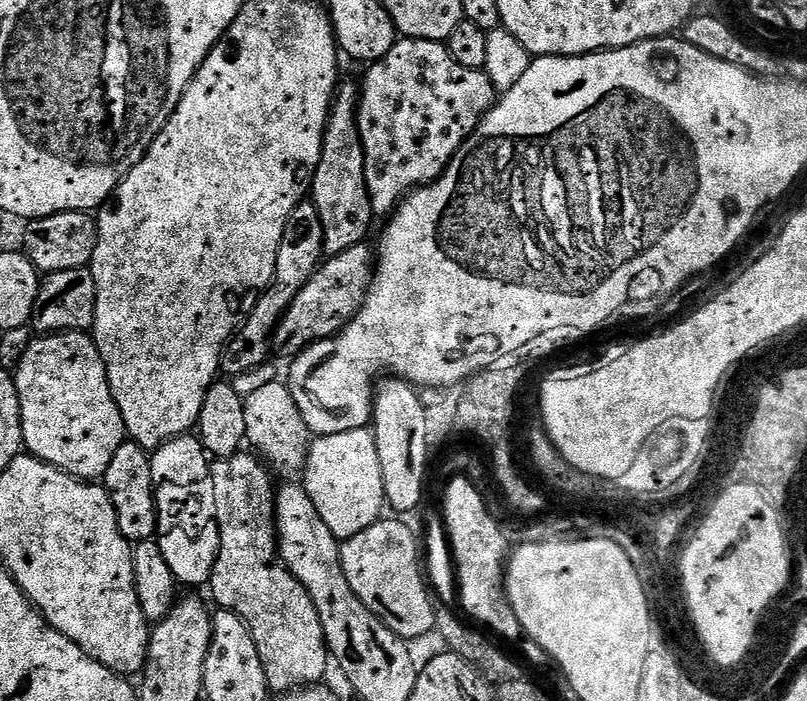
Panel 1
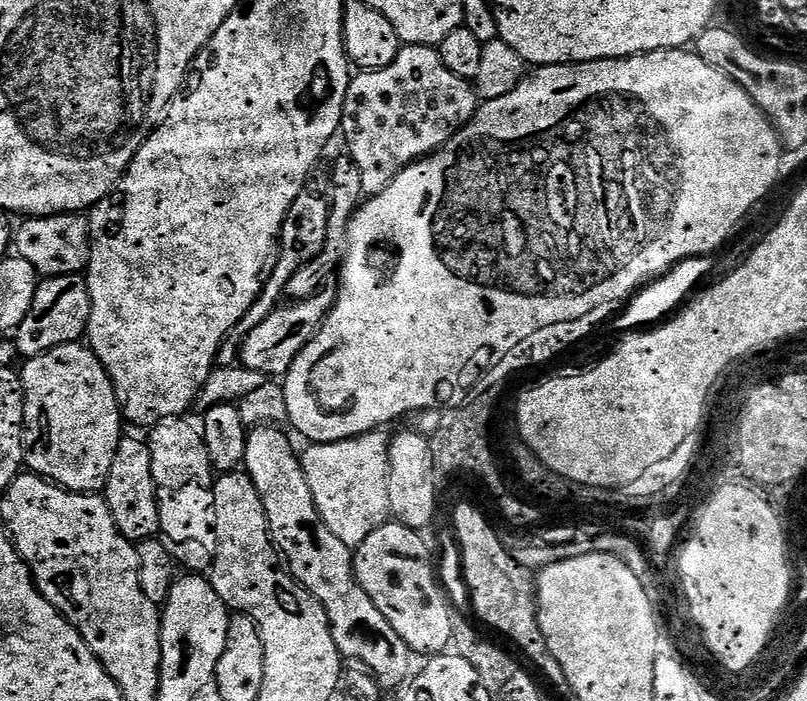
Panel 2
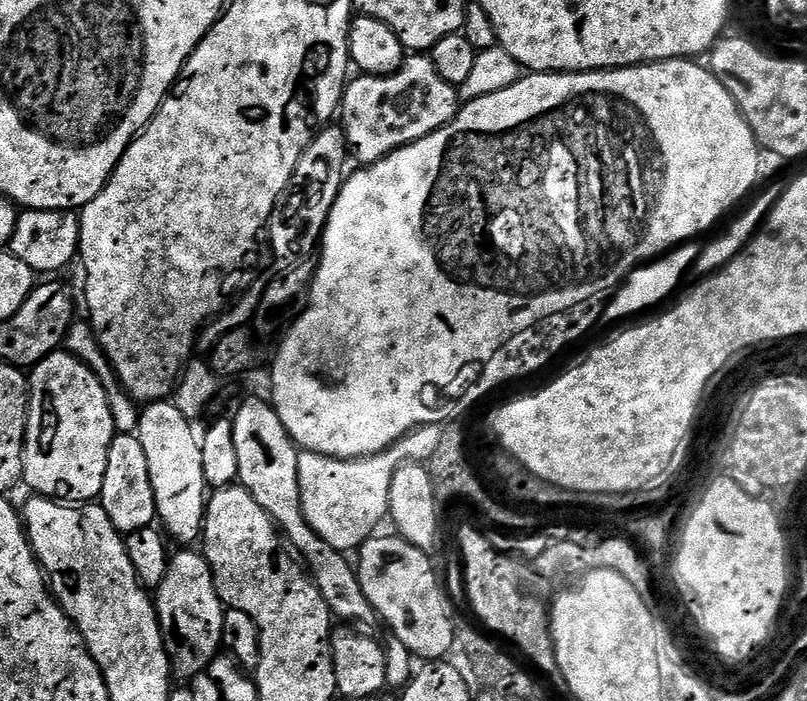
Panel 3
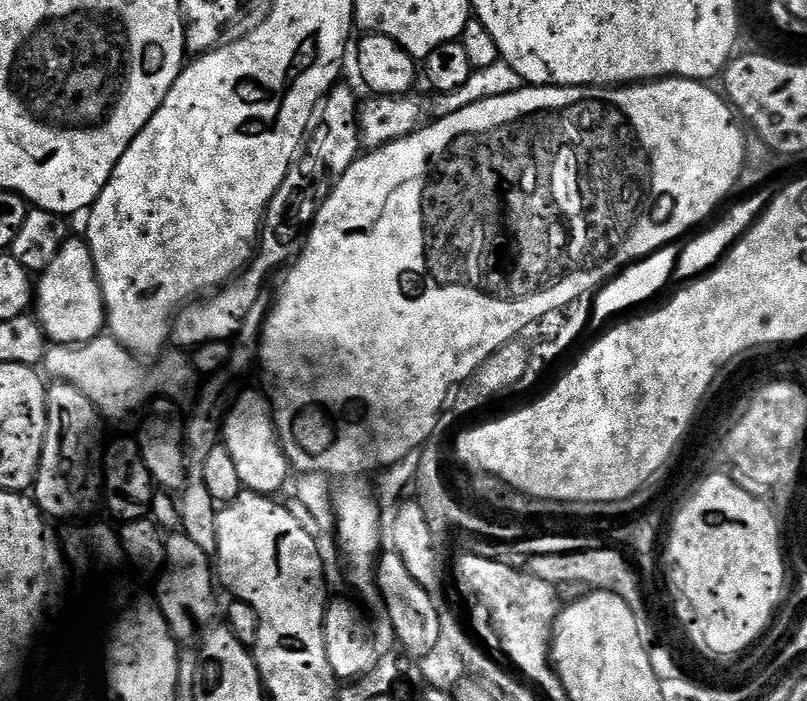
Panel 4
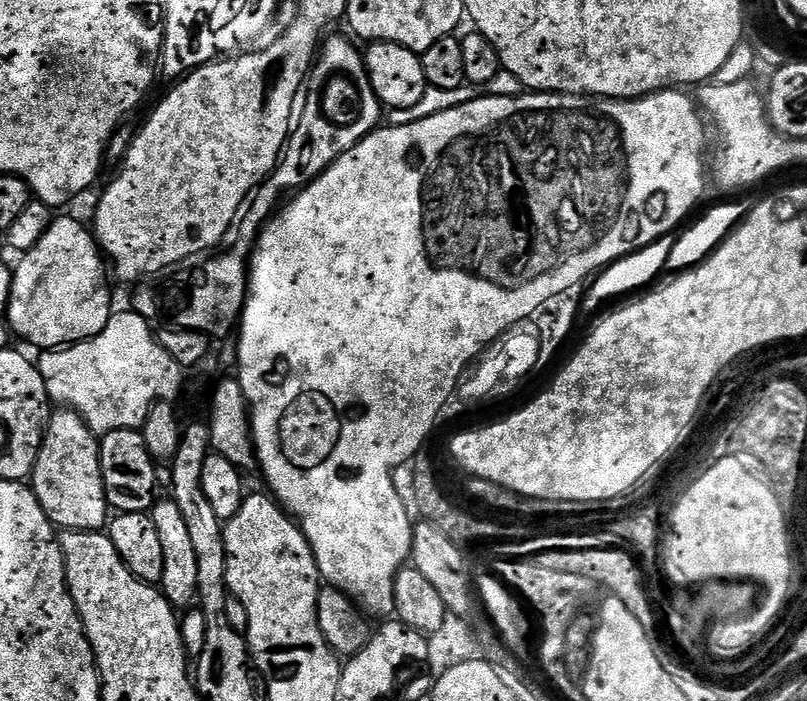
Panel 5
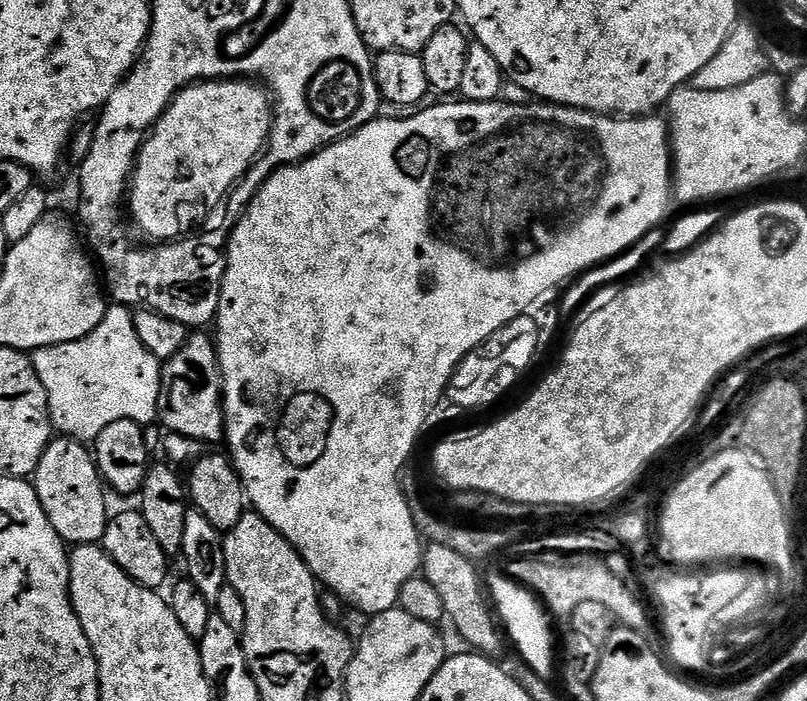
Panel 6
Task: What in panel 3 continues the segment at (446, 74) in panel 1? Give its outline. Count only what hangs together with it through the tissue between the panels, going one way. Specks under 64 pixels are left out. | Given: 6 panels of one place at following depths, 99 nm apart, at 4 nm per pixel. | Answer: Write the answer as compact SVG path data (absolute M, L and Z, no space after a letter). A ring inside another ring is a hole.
M428 54L409 55L404 65L389 76L357 77L349 79L345 87L338 120L348 140L348 151L360 166L377 164L394 150L445 128L462 107L457 85L438 74L438 66Z

